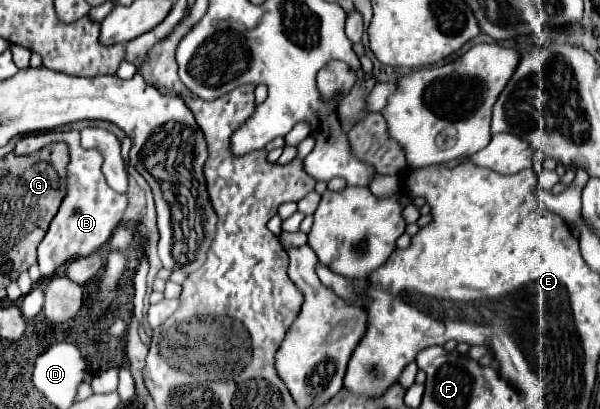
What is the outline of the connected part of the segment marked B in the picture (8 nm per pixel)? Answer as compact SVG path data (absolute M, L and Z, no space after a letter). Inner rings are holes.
M76 130L70 132L46 132L46 134L30 134L16 142L16 146L48 146L54 142L66 142L70 146L70 166L68 166L68 194L50 224L44 242L38 246L38 266L42 276L52 276L62 264L76 256L88 256L96 252L108 238L112 236L114 228L120 224L126 208L128 196L112 190L106 184L102 174L104 158L98 150L84 150L80 146L80 134Z

